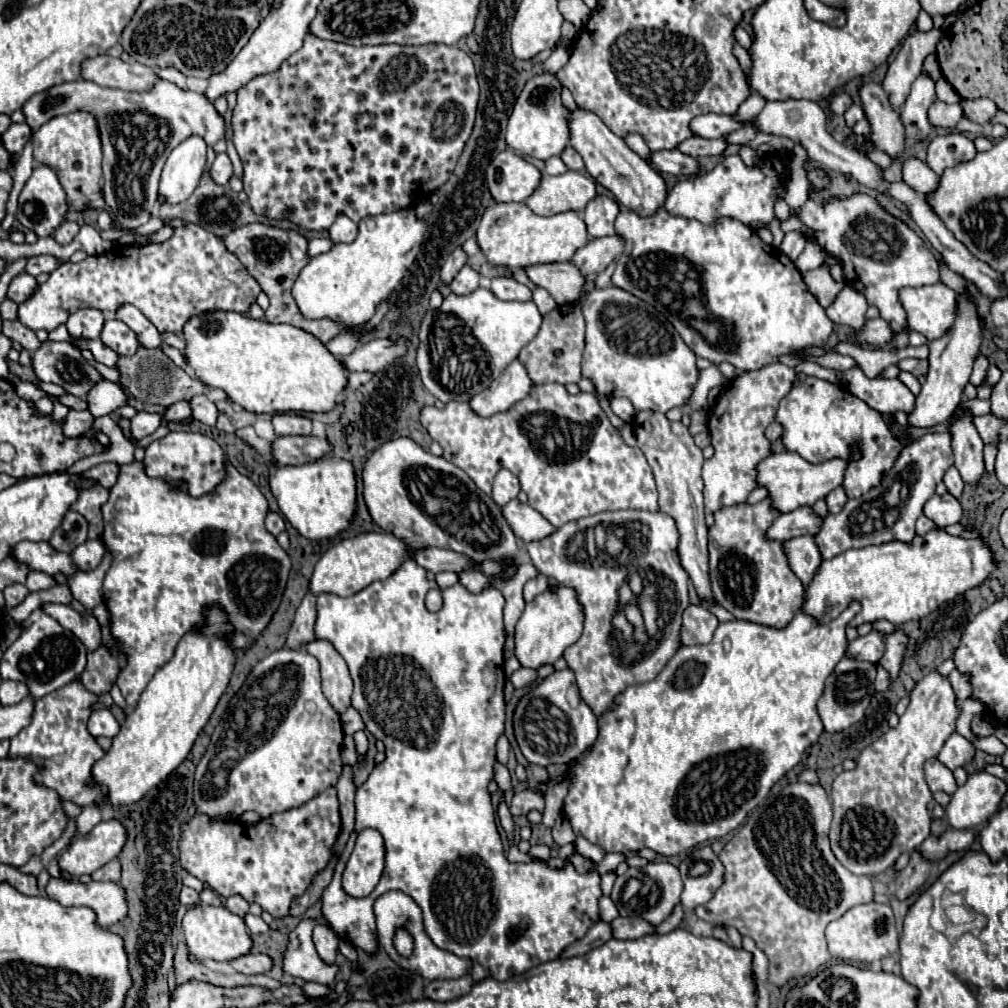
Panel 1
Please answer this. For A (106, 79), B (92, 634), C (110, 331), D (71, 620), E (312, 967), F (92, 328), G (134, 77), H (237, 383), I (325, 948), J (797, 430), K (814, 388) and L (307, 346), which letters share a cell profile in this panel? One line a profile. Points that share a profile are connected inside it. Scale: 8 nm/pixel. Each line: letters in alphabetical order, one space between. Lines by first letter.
A G
B D
C
E
F
H L
I
J K

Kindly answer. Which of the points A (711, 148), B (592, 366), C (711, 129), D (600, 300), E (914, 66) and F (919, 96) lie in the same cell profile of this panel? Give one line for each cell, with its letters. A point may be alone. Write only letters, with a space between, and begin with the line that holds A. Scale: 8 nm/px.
A
B D
C
E
F

